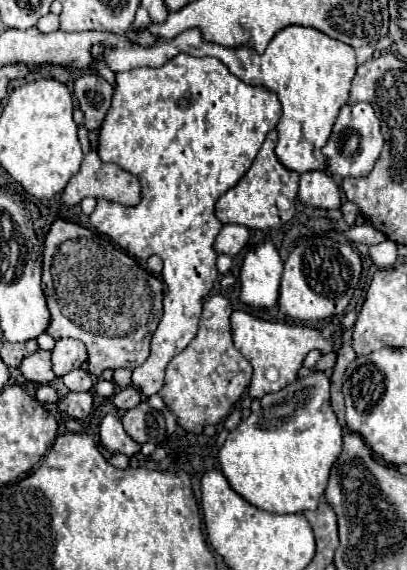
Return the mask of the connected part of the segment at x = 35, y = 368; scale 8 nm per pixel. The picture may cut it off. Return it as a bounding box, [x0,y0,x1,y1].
[19,351,57,385]

